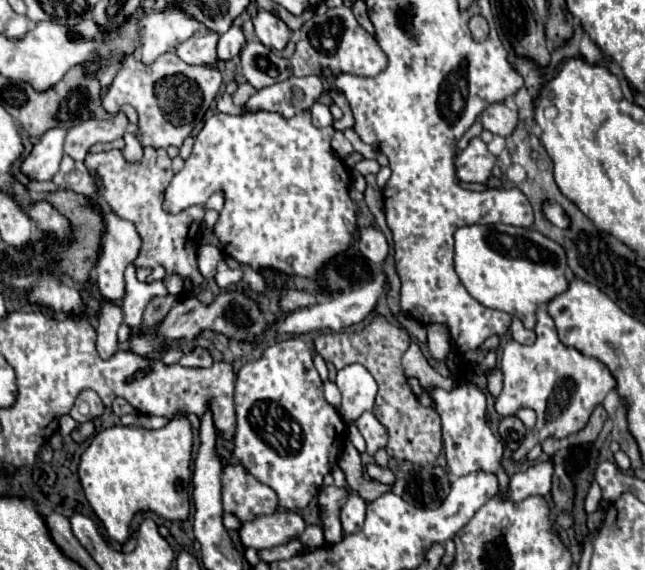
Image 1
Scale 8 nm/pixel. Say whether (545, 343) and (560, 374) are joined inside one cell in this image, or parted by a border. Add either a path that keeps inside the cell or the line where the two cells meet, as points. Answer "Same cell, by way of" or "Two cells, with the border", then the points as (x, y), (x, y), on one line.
Same cell, by way of (553, 360)

